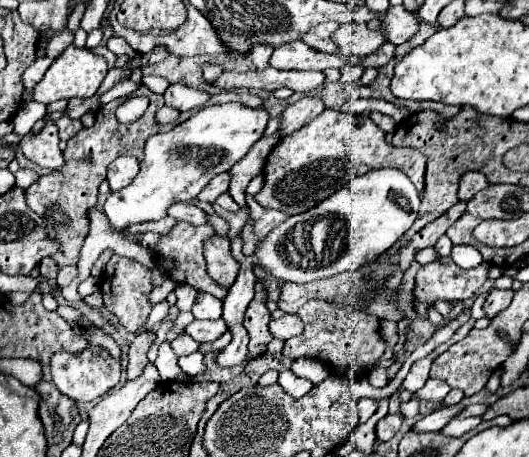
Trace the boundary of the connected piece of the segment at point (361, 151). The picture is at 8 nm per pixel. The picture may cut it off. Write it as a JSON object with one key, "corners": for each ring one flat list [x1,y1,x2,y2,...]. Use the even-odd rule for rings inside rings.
{"corners":[[325,109,321,115,317,115,315,121,275,145,275,149,267,157,267,165,263,171,265,187,255,195,255,199,261,205,279,209,287,215,305,213,319,201,333,195,353,177,379,167,401,169,413,181,421,195,425,177,423,153,411,147,405,149,387,143,383,137,383,129,377,127,369,117]]}

